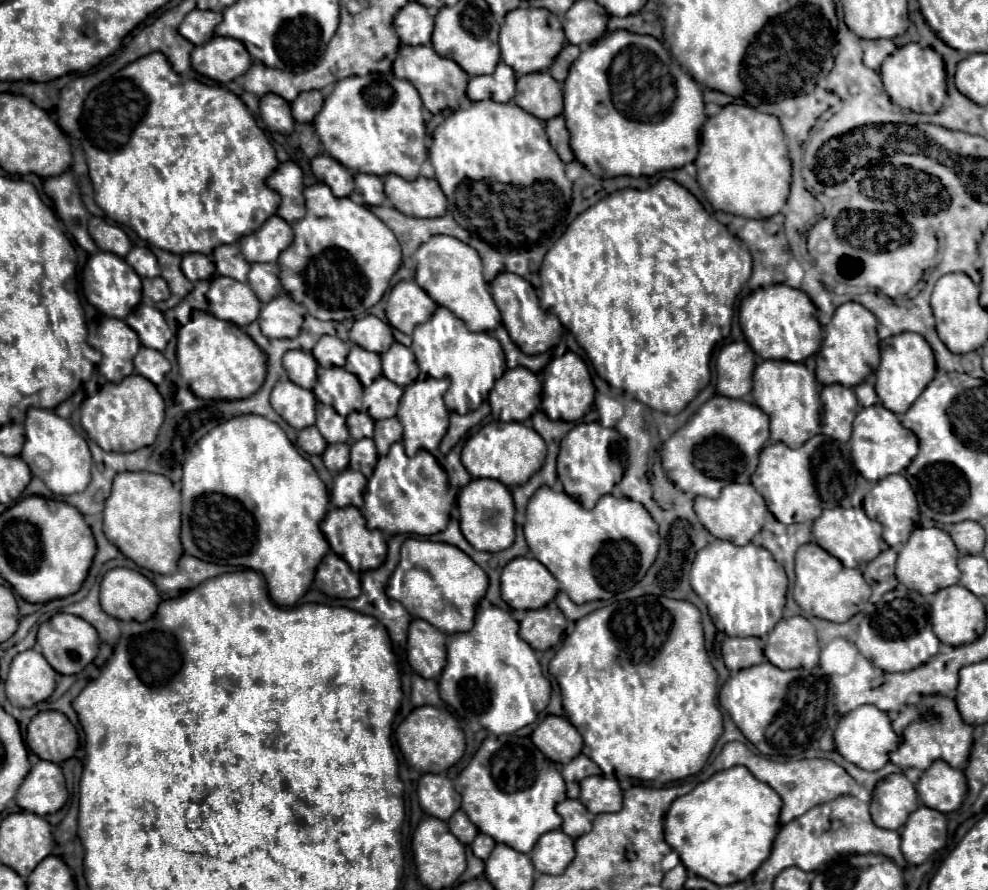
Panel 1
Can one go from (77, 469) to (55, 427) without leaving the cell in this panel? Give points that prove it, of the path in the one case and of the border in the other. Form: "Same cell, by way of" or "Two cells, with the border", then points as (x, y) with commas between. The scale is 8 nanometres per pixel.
Same cell, by way of (75, 471)

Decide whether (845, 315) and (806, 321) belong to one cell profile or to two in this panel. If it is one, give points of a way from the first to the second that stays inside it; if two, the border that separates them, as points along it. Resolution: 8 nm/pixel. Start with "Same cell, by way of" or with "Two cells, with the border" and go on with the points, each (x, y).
Two cells, with the border (815, 355), (821, 348), (822, 340), (824, 339), (823, 327)

